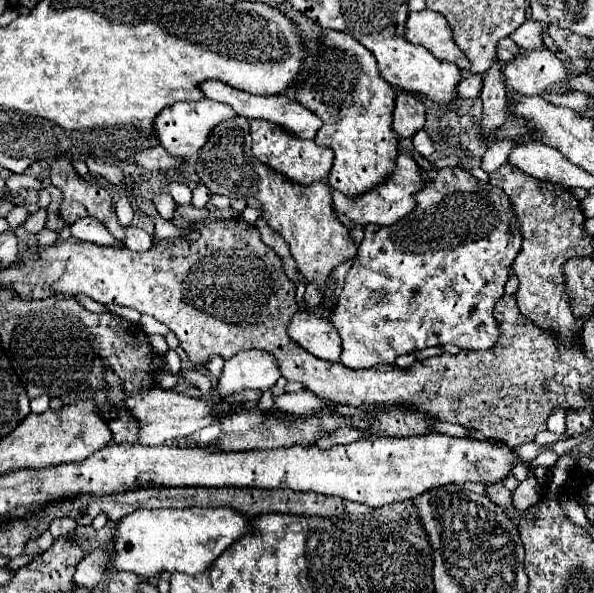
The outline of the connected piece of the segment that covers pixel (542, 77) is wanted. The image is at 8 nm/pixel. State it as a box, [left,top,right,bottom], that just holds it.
[505,47,569,95]

